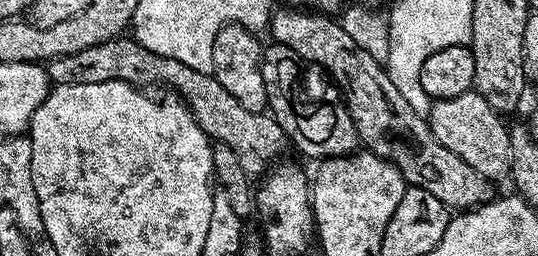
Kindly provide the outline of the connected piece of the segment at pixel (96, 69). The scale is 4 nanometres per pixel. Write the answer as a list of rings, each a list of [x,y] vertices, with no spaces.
[[[131,36],[111,38],[102,44],[94,44],[94,48],[82,48],[82,52],[70,52],[70,56],[58,56],[47,63],[46,66],[49,79],[57,86],[69,86],[70,84],[102,84],[103,82],[125,82],[137,88],[148,88],[144,86],[169,86],[169,91],[177,92],[178,97],[188,111],[194,116],[196,123],[202,128],[202,132],[209,140],[215,140],[234,148],[238,160],[242,160],[242,168],[249,176],[260,176],[273,165],[272,162],[284,149],[289,149],[290,139],[283,128],[277,124],[271,113],[246,112],[214,75],[206,72],[198,72],[198,68],[190,68],[182,64],[182,60],[170,60],[170,56],[158,56],[150,52],[150,48],[142,48],[136,39]]]

